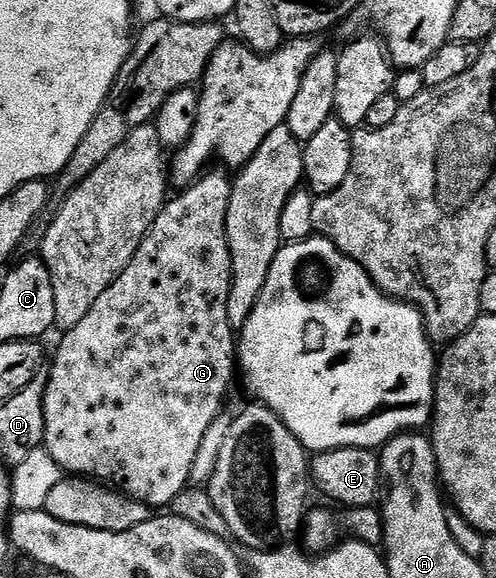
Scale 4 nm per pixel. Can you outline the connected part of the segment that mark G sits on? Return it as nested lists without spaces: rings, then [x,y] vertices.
[[[208,170],[199,176],[197,182],[184,187],[179,196],[168,198],[159,216],[147,230],[137,253],[133,253],[133,261],[125,265],[121,277],[93,301],[93,309],[77,321],[72,331],[62,336],[59,348],[55,351],[55,360],[47,371],[47,388],[43,398],[45,433],[43,446],[47,448],[49,457],[57,461],[57,465],[71,477],[86,477],[98,481],[118,492],[122,492],[135,502],[143,502],[152,509],[167,509],[175,502],[182,491],[188,490],[191,483],[191,466],[197,458],[197,449],[201,449],[201,441],[205,433],[209,433],[209,425],[224,410],[223,398],[231,387],[231,378],[237,375],[237,335],[229,321],[229,289],[231,288],[231,250],[227,240],[227,214],[231,200],[232,176],[226,170]]]

